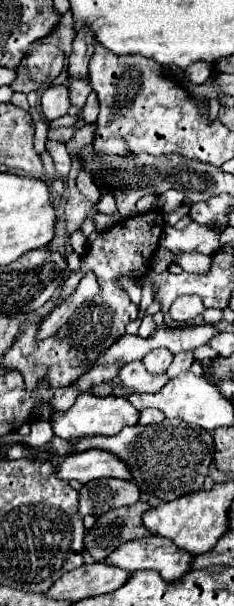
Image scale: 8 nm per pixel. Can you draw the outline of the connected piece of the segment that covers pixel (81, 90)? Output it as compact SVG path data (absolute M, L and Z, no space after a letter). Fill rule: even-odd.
M72 79L68 81L68 87L70 87L70 101L72 105L80 111L86 103L86 97L90 95L92 87L90 87L90 81L88 79Z

